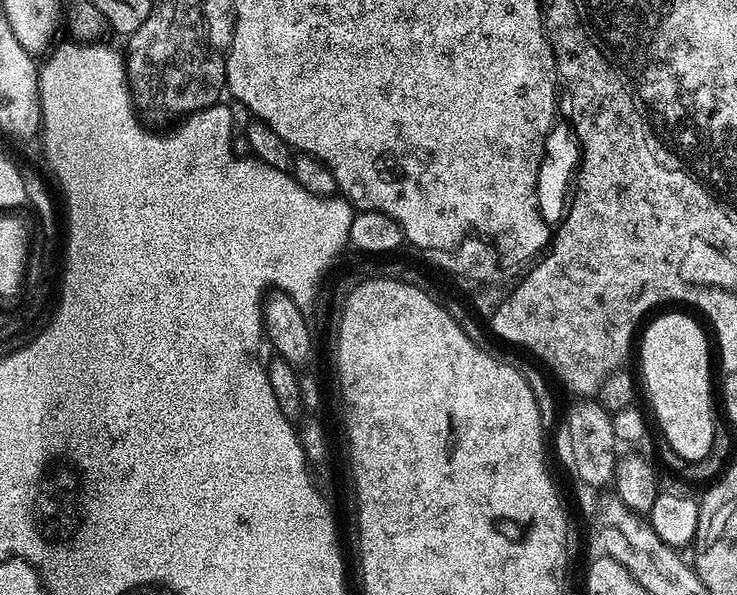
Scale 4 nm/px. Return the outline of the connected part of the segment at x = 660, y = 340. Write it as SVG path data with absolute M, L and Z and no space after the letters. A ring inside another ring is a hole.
M668 312L646 328L643 329L644 337L642 332L638 340L640 372L644 375L644 388L648 391L652 412L660 423L660 432L664 435L665 442L681 456L681 461L706 458L706 454L710 454L718 423L718 417L712 413L709 333L700 329L700 324L694 317L683 316L680 312Z

